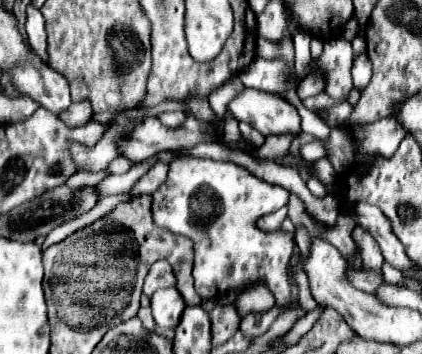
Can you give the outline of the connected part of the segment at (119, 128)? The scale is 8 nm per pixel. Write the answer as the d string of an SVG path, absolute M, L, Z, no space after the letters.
M118 117L110 129L104 133L104 137L94 145L94 147L86 147L86 145L78 145L78 143L72 143L70 145L70 153L72 157L78 161L80 169L82 171L102 171L108 167L108 163L112 159L118 157L118 151L116 151L116 139L122 137L122 133L126 129L132 129L136 123L128 121L128 119L122 119Z

